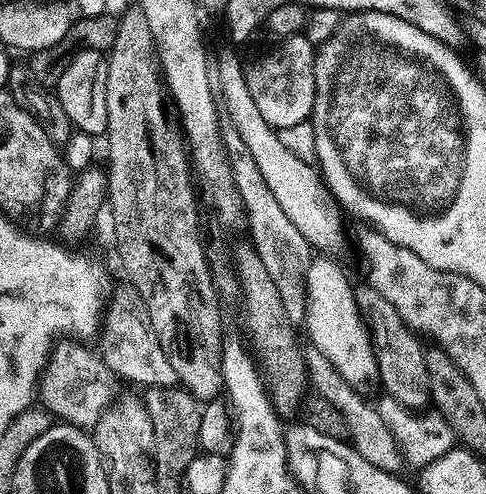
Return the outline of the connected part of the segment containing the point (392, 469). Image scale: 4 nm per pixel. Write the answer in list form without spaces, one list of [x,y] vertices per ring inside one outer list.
[[[307,345],[304,357],[308,382],[313,393],[317,397],[328,400],[328,404],[332,404],[332,408],[336,408],[336,412],[340,412],[340,416],[344,416],[344,420],[350,425],[348,438],[354,450],[360,452],[360,456],[364,456],[364,460],[368,460],[368,464],[376,464],[376,468],[389,474],[398,474],[401,471],[401,466],[404,466],[402,451],[398,443],[395,442],[388,424],[384,424],[384,420],[380,420],[377,405],[370,403],[369,406],[362,399],[365,397],[359,391],[354,390],[352,384],[348,384],[348,380],[344,380],[344,376],[340,376],[340,372],[336,372],[336,368],[332,368],[332,360],[328,360],[328,356],[324,356],[324,352],[320,352],[314,346]]]

